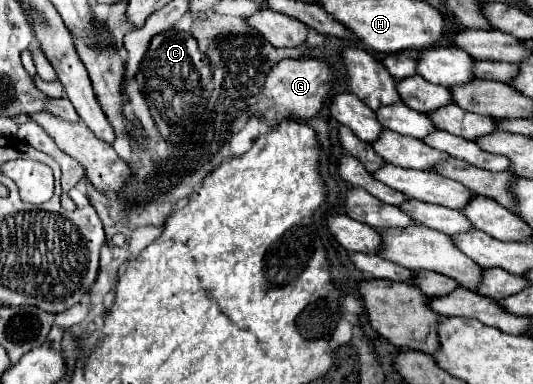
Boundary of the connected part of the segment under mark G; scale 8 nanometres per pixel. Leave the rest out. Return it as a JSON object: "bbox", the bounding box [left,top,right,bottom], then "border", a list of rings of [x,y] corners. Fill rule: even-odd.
{"bbox":[245,58,333,128],"border":[[[311,58],[281,60],[267,74],[263,88],[255,96],[249,96],[245,100],[247,104],[245,112],[249,116],[261,116],[269,128],[277,126],[285,118],[305,118],[305,120],[313,118],[321,110],[329,94],[329,88],[323,86],[331,84],[331,80],[333,80],[333,70],[329,68],[327,62],[311,60]]]}

